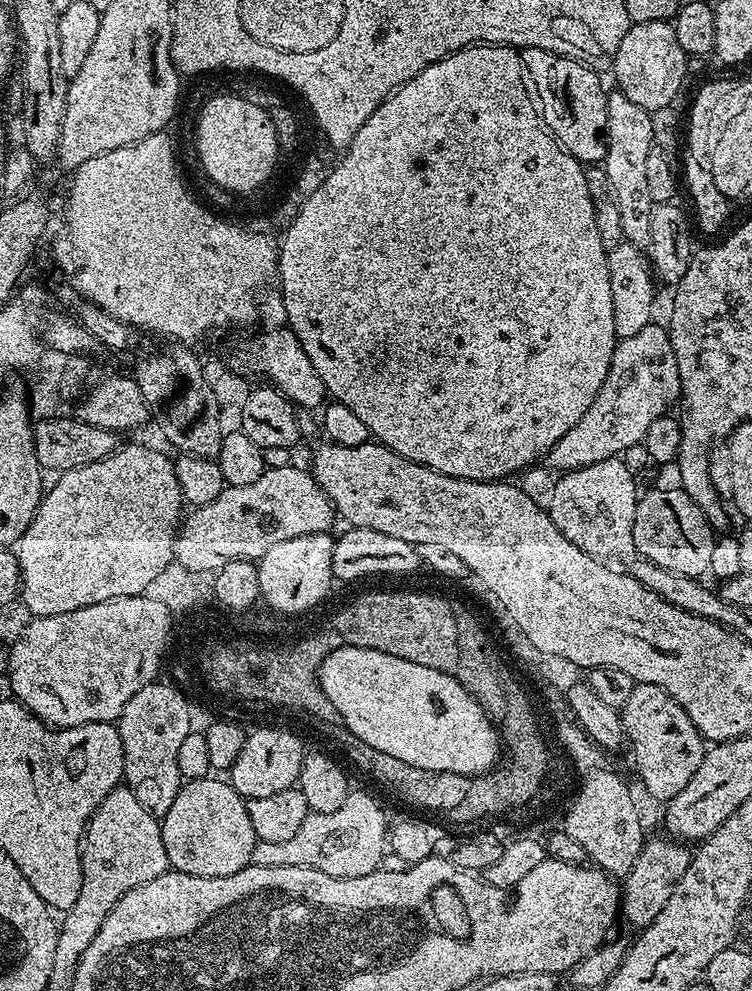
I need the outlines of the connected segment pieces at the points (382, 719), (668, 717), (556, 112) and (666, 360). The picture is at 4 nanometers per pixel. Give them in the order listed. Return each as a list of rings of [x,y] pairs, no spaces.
[[[352,646],[346,651],[349,652],[330,652],[319,679],[321,689],[333,704],[337,717],[342,724],[344,720],[357,741],[398,763],[408,764],[421,774],[449,772],[452,776],[480,778],[497,767],[496,759],[500,750],[502,752],[501,735],[478,700],[454,677],[367,648]]]
[[[648,694],[645,700],[640,700],[631,705],[623,713],[624,734],[627,743],[632,744],[632,756],[636,759],[636,768],[640,771],[640,780],[644,788],[656,800],[672,800],[684,791],[693,787],[698,773],[705,767],[704,747],[706,741],[700,731],[694,726],[692,719],[682,710],[680,704],[663,694]]]
[[[532,50],[526,56],[526,76],[538,101],[542,123],[553,140],[584,166],[599,165],[608,154],[608,92],[593,69],[574,60]]]
[[[660,334],[657,340],[648,339],[629,343],[617,351],[598,403],[583,423],[567,437],[568,449],[564,452],[564,460],[569,464],[569,469],[594,467],[598,463],[623,457],[623,452],[639,444],[641,447],[647,441],[651,428],[669,415],[668,407],[681,399],[678,358],[674,358],[674,346],[664,334]]]

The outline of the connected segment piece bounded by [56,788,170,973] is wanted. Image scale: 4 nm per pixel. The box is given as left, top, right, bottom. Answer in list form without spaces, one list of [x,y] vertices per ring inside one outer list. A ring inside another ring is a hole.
[[[120,788],[113,793],[113,796],[109,799],[104,809],[97,815],[97,818],[93,821],[92,827],[89,829],[86,838],[86,851],[83,853],[82,859],[84,861],[84,885],[82,886],[82,894],[80,895],[78,903],[72,908],[68,920],[65,924],[62,924],[62,931],[58,938],[58,950],[56,951],[56,966],[62,973],[71,973],[76,968],[78,961],[89,951],[88,948],[94,941],[101,935],[102,929],[107,925],[108,916],[111,915],[121,905],[122,901],[131,896],[132,893],[139,892],[140,889],[146,888],[151,884],[157,883],[169,875],[170,865],[168,863],[168,855],[166,854],[166,842],[164,841],[164,828],[161,821],[157,817],[150,814],[150,810],[146,810],[146,806],[142,806],[142,802],[138,802],[138,798],[134,798],[134,794],[127,789]]]

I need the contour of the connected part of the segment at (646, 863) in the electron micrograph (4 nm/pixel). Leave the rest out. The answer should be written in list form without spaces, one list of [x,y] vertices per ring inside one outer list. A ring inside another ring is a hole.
[[[649,839],[644,845],[640,859],[626,877],[622,886],[622,916],[629,920],[639,930],[646,930],[660,917],[669,904],[677,899],[678,889],[690,871],[690,856],[683,843],[671,839]],[[674,843],[674,844],[671,844]],[[684,847],[684,848],[683,848]],[[677,888],[677,892],[676,892]]]

